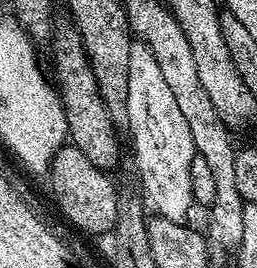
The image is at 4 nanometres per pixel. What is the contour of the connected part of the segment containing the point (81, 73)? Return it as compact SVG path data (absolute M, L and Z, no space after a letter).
M67 25L64 31L56 30L50 47L55 54L55 75L59 78L57 87L63 101L63 112L67 115L70 142L77 149L81 149L81 153L85 153L85 157L89 157L95 167L112 169L111 167L119 163L119 139L115 136L117 128L103 104L102 96L99 95L97 81L79 32L71 25Z

